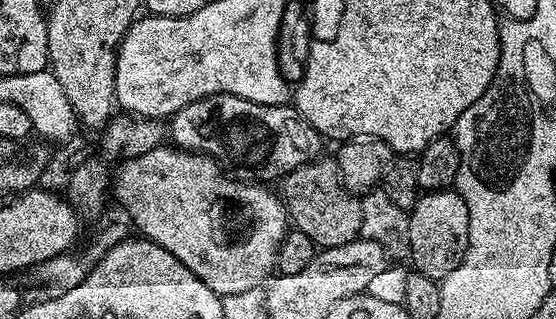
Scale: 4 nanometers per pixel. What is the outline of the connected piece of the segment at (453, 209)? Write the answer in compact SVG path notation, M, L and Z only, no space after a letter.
M428 191L417 196L416 204L408 213L408 252L411 268L441 282L462 263L468 246L468 212L458 193L454 191Z

